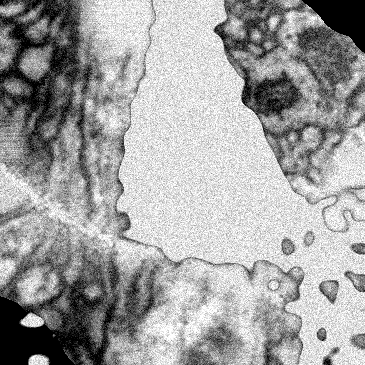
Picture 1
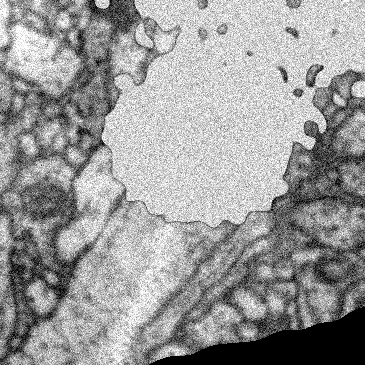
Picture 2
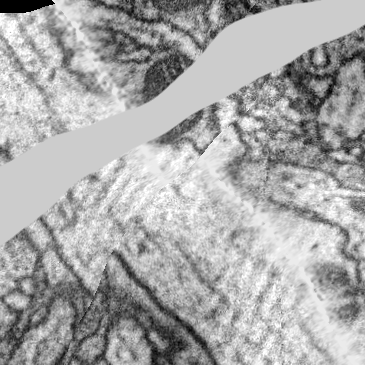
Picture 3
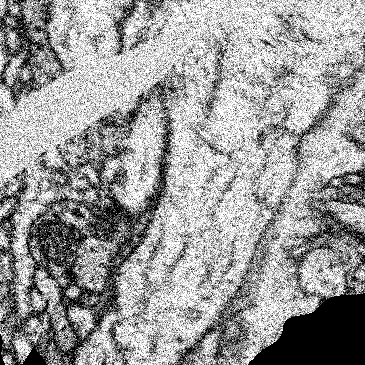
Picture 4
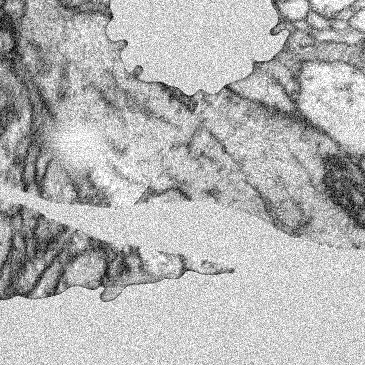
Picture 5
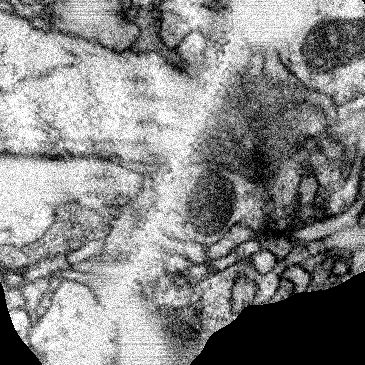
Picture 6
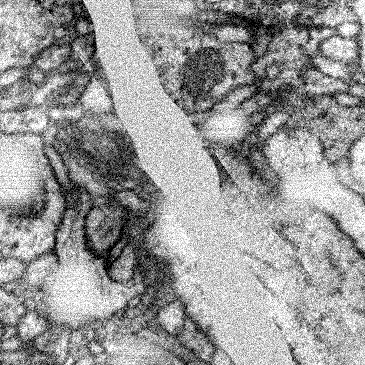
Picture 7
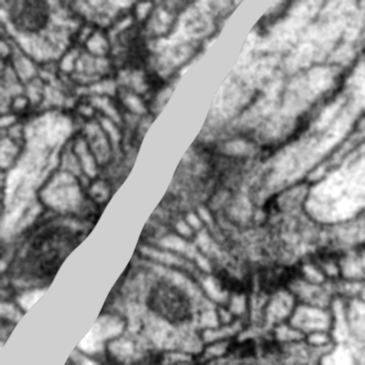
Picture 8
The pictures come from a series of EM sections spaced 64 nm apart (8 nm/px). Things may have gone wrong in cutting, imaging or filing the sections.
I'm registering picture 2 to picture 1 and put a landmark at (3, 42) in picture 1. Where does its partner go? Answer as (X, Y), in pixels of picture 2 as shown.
(259, 331)

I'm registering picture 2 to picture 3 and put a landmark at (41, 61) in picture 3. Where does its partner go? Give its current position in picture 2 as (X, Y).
(71, 314)

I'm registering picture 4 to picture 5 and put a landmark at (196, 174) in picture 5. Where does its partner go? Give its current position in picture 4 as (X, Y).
(272, 143)

